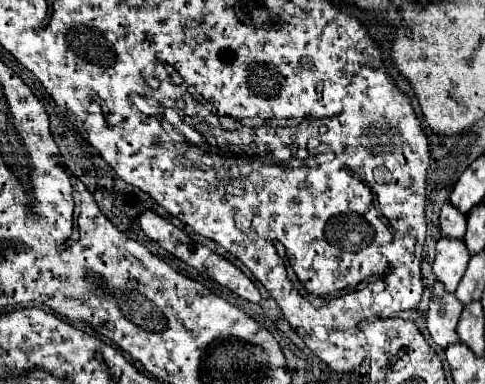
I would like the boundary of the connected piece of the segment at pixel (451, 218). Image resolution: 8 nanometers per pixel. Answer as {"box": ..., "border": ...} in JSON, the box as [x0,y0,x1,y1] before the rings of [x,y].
{"box":[440,203,466,239],"border":[[[444,203],[440,213],[440,231],[444,237],[462,239],[466,233],[466,215],[462,211],[456,211],[452,203]]]}

